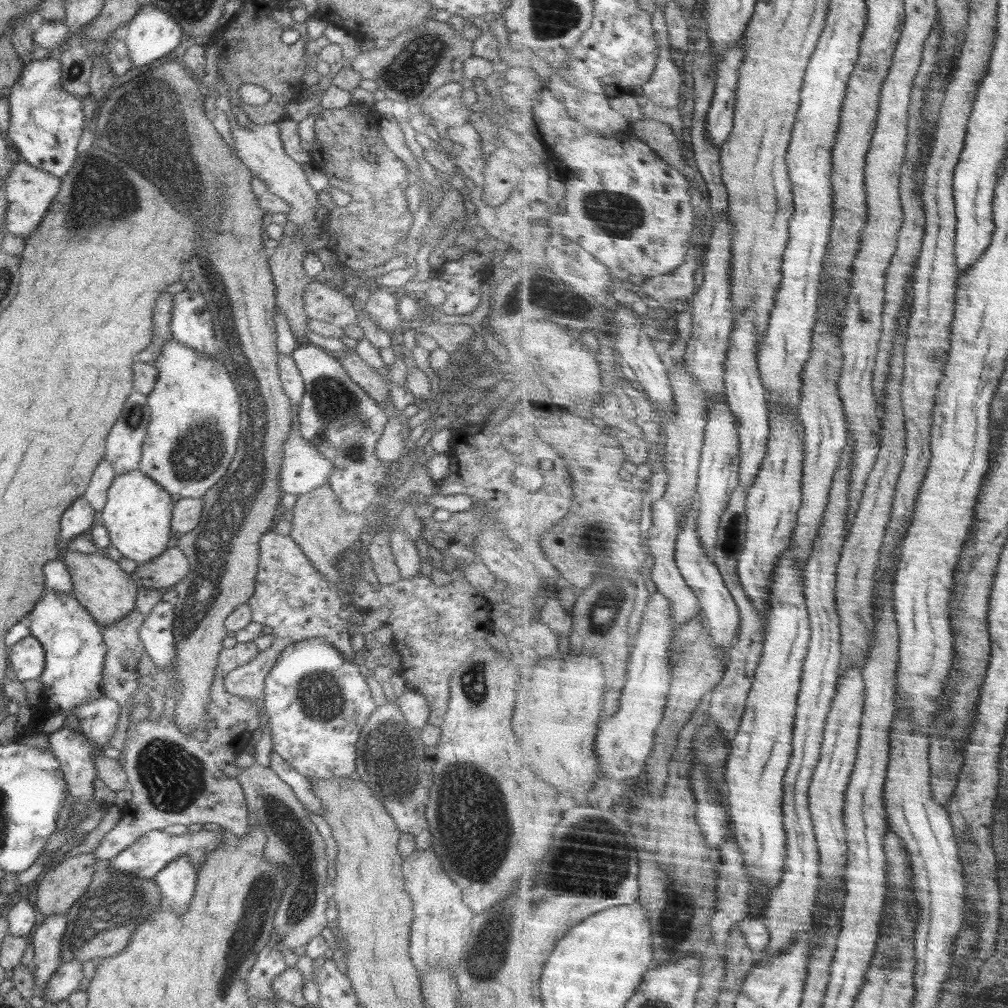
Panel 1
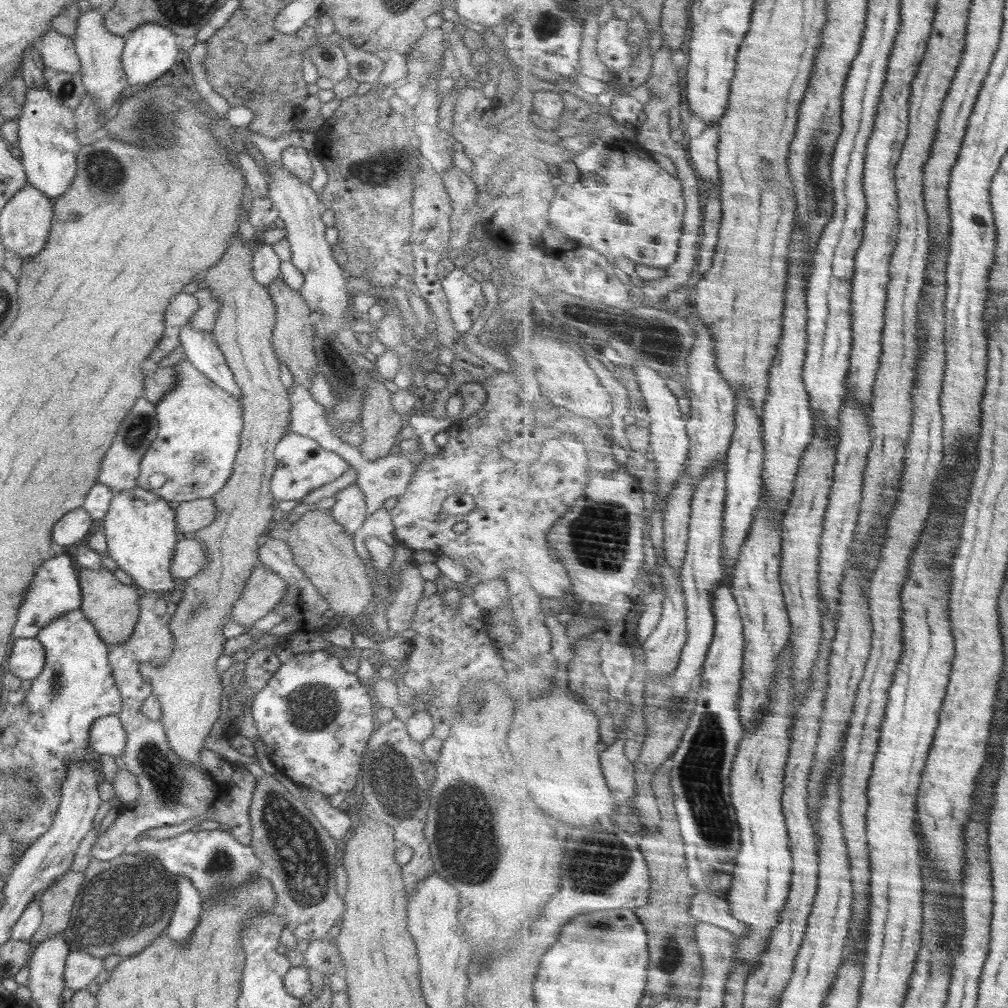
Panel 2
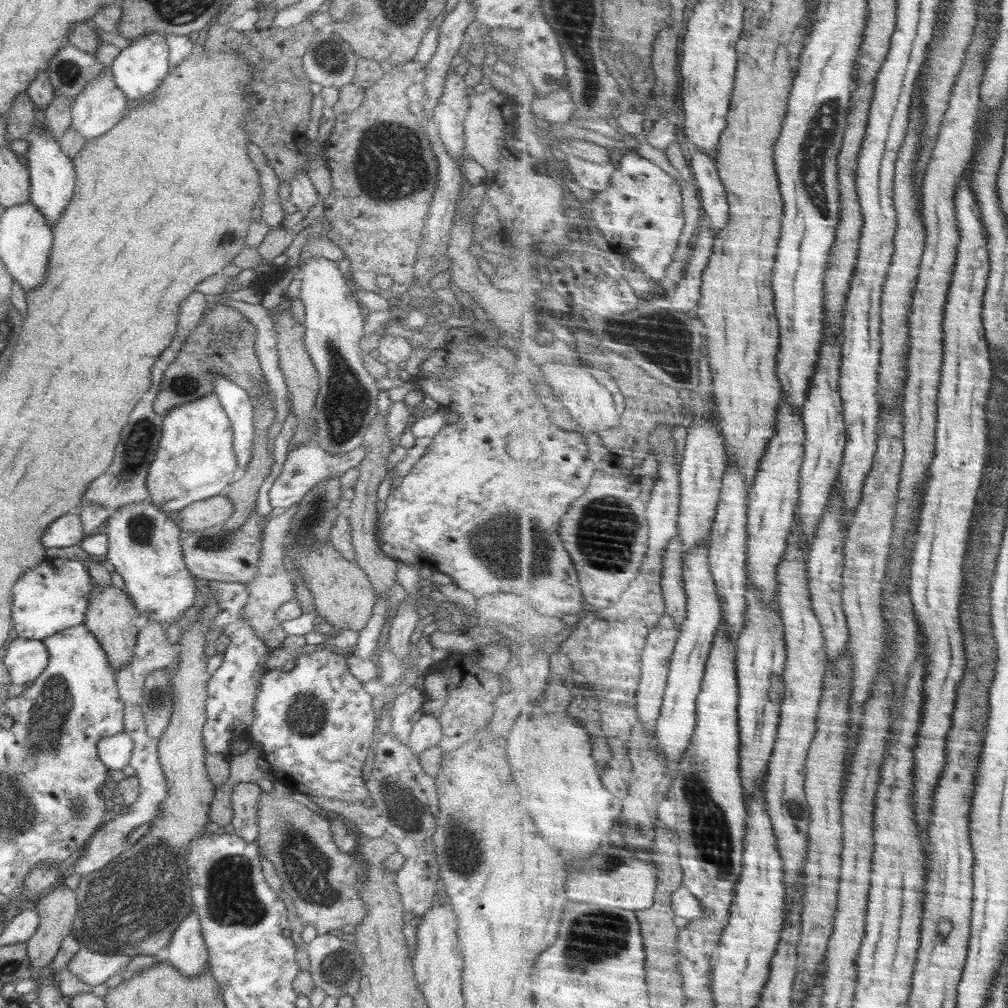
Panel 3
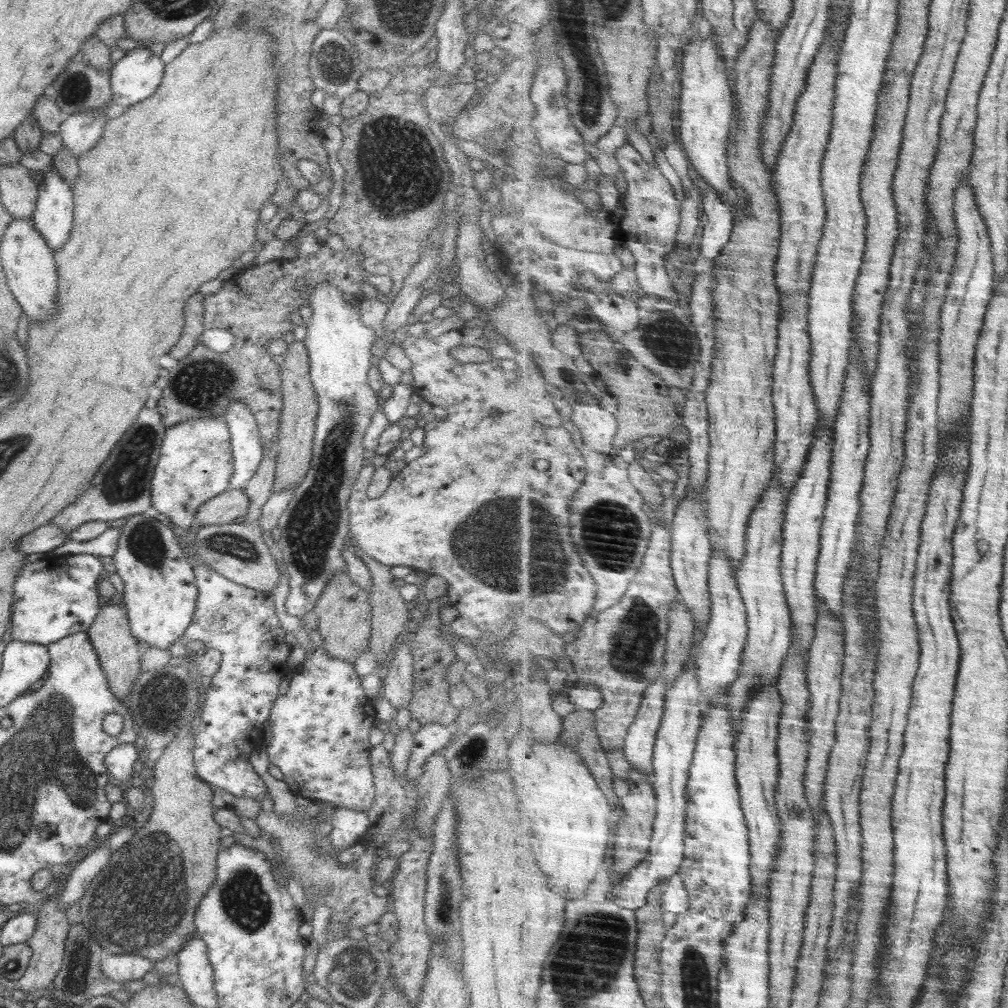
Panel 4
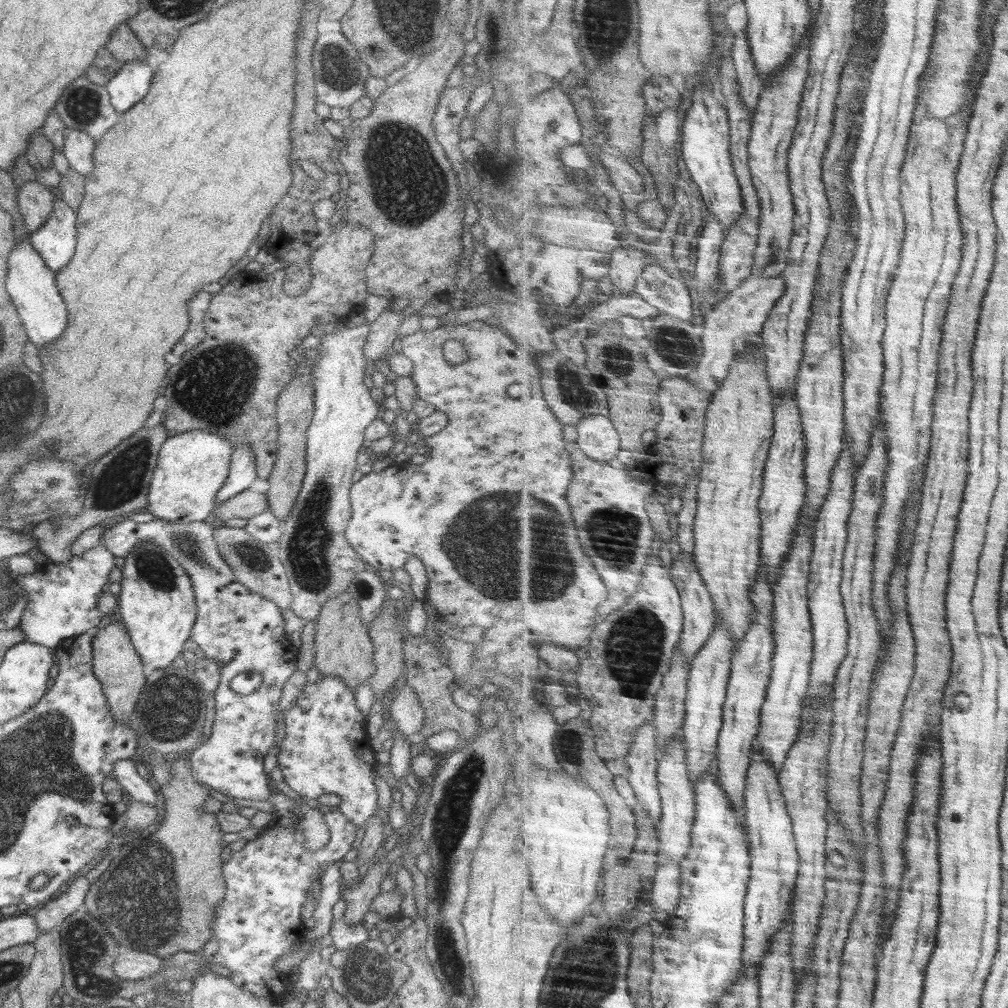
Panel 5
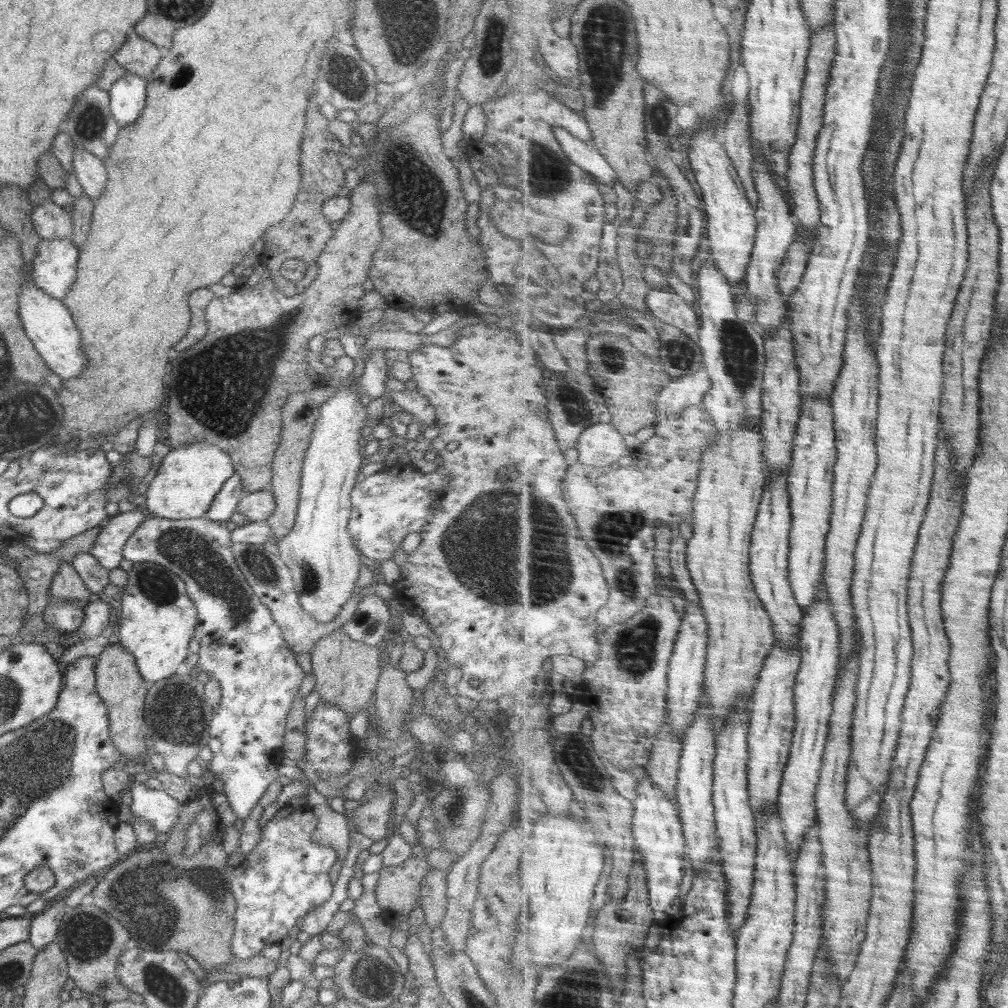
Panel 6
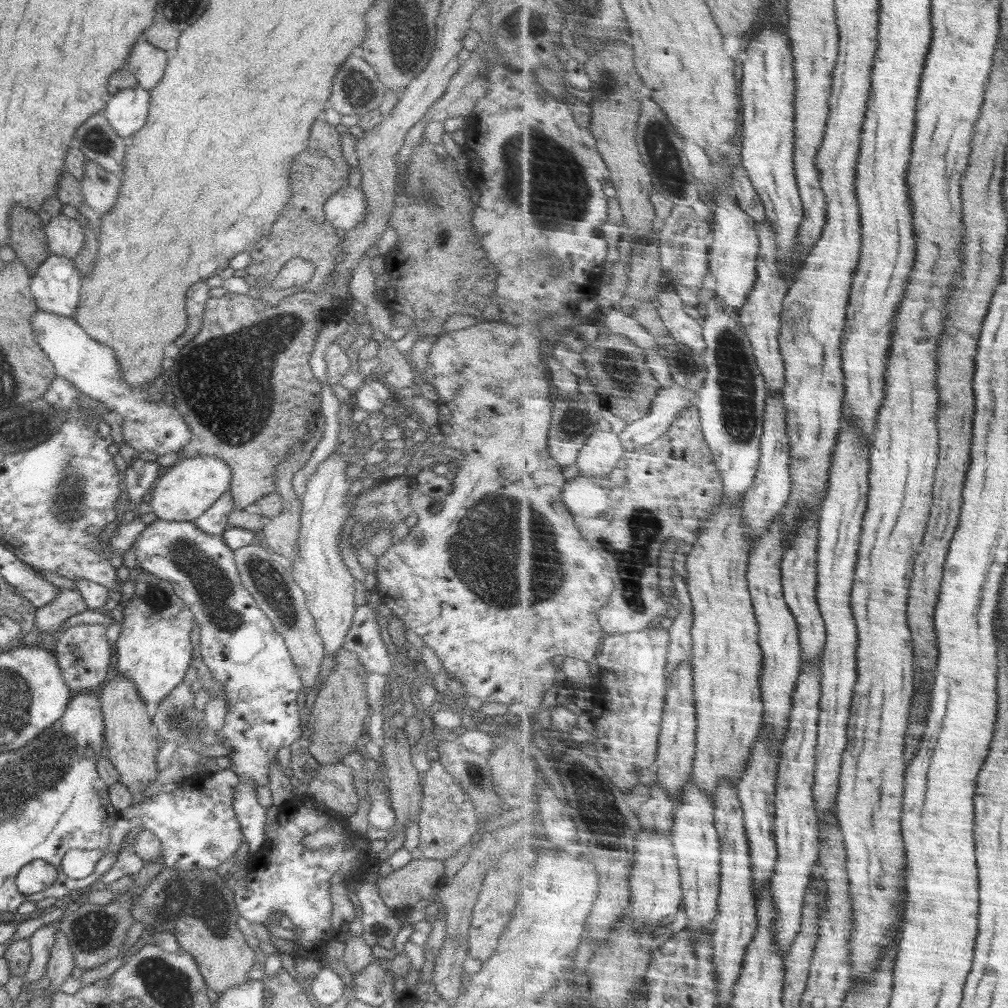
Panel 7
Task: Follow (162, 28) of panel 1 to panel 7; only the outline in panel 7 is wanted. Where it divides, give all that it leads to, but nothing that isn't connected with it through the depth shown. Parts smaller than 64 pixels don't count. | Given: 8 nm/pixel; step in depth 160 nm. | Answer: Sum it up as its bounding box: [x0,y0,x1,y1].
[102,85,149,140]

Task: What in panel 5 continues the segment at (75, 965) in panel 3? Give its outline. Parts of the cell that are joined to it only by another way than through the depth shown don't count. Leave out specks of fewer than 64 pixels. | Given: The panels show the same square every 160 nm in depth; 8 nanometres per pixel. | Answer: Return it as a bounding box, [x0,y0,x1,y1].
[113,950,164,982]

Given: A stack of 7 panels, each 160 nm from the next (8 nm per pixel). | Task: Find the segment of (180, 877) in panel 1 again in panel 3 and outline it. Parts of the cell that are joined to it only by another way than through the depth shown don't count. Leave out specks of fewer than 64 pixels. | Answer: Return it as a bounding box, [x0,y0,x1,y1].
[163,911,209,977]

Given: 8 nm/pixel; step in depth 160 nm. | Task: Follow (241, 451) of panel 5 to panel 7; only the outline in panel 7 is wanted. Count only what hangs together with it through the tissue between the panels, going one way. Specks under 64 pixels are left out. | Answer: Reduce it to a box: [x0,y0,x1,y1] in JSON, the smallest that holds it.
[194,490,234,535]

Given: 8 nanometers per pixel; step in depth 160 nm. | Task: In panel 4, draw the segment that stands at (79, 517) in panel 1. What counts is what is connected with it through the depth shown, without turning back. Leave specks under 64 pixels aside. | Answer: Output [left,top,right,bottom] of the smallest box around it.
[17,523,69,555]

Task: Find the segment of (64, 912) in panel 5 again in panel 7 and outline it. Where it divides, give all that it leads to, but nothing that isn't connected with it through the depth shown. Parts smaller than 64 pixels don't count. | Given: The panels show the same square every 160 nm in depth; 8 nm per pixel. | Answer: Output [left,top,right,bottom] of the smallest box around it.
[23,924,58,984]

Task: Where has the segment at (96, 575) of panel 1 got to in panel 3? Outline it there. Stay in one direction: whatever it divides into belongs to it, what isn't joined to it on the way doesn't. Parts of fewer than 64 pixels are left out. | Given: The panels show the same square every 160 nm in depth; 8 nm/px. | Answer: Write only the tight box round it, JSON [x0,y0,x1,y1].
[83,583,139,672]

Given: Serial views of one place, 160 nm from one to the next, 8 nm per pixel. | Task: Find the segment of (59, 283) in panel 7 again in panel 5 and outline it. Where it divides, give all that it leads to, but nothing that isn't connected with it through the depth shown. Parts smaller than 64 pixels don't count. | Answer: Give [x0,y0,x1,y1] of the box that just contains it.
[29,197,77,275]

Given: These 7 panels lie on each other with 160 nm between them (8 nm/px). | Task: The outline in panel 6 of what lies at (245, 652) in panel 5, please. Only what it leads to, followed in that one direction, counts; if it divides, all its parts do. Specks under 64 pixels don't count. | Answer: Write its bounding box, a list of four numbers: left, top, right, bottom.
[123,517,306,820]

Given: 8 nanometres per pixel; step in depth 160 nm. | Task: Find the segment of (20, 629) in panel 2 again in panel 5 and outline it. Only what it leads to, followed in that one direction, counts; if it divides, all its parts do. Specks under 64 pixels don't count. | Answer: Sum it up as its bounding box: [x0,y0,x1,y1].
[13,542,114,649]

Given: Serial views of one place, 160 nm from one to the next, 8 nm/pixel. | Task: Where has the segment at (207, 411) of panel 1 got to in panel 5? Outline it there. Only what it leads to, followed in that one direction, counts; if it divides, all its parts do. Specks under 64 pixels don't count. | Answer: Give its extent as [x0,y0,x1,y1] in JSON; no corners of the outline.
[146,430,233,521]

